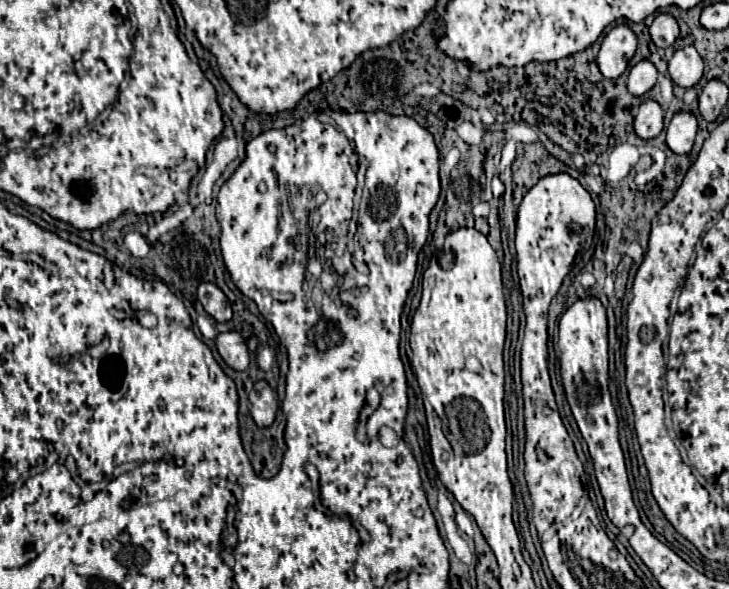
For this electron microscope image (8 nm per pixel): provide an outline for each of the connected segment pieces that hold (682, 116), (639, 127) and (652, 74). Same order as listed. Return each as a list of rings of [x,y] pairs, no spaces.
[[[678,111],[678,113],[674,113],[674,117],[666,129],[666,143],[674,153],[680,153],[680,155],[690,153],[696,131],[698,131],[696,117],[688,111]]]
[[[642,101],[636,117],[634,117],[634,129],[636,135],[642,139],[652,139],[662,131],[662,121],[664,121],[664,111],[656,101]]]
[[[642,59],[630,69],[628,91],[636,97],[642,97],[646,91],[650,91],[656,85],[656,79],[658,79],[658,69],[654,67],[654,63],[650,63],[648,59]]]

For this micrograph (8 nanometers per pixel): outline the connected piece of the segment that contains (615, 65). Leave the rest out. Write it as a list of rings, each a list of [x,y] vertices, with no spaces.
[[[628,25],[612,27],[610,33],[604,37],[600,45],[600,53],[596,57],[596,63],[602,75],[606,79],[620,77],[626,71],[628,61],[636,51],[636,45],[638,45],[638,39]]]

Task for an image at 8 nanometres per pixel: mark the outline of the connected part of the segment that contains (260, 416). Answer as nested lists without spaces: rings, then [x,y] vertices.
[[[256,381],[248,399],[250,399],[250,415],[256,421],[256,425],[258,427],[272,425],[278,411],[278,401],[270,385],[266,381]]]

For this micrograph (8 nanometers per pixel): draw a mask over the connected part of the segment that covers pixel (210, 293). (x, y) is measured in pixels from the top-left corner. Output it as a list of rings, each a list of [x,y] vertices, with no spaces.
[[[202,283],[198,287],[198,301],[202,303],[204,311],[212,315],[218,323],[232,319],[232,307],[226,295],[214,283]]]

